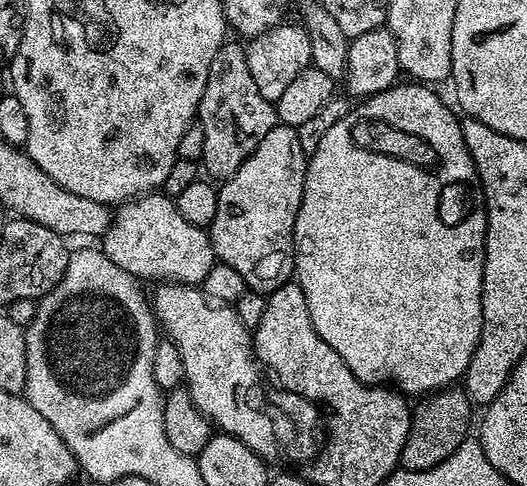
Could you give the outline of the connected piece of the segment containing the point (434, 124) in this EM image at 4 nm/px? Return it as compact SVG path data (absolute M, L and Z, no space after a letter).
M418 82L403 83L396 83L395 87L386 88L384 92L378 92L377 95L366 97L362 102L356 103L359 105L352 112L347 112L340 120L333 121L324 130L323 137L316 142L315 153L312 151L307 161L305 190L303 191L301 206L297 210L297 218L295 219L295 271L293 276L301 286L301 290L305 290L305 302L309 302L309 318L313 318L313 326L317 330L317 334L321 334L321 338L325 342L329 342L329 346L333 346L333 350L337 350L337 354L341 354L341 362L345 362L349 366L349 370L353 370L353 374L357 379L371 382L374 381L375 375L379 372L398 372L411 378L410 395L419 398L424 394L438 392L454 385L456 382L462 381L463 375L465 375L469 366L469 358L473 358L473 350L477 350L477 342L481 338L481 326L483 325L481 290L483 289L483 247L487 237L487 204L483 201L483 183L479 181L475 163L465 146L465 138L461 134L460 117L457 118L451 113L450 106L435 93L438 91L434 87Z

